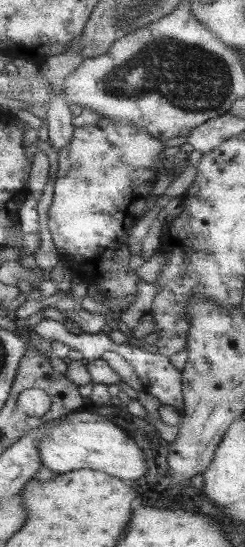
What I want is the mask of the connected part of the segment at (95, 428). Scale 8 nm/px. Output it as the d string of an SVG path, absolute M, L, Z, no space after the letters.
M77 411L62 418L52 431L41 438L41 457L49 469L59 474L72 471L95 469L105 471L109 475L117 475L119 479L131 481L145 475L147 465L145 459L131 437L127 437L121 427L117 427L101 414L88 411Z

